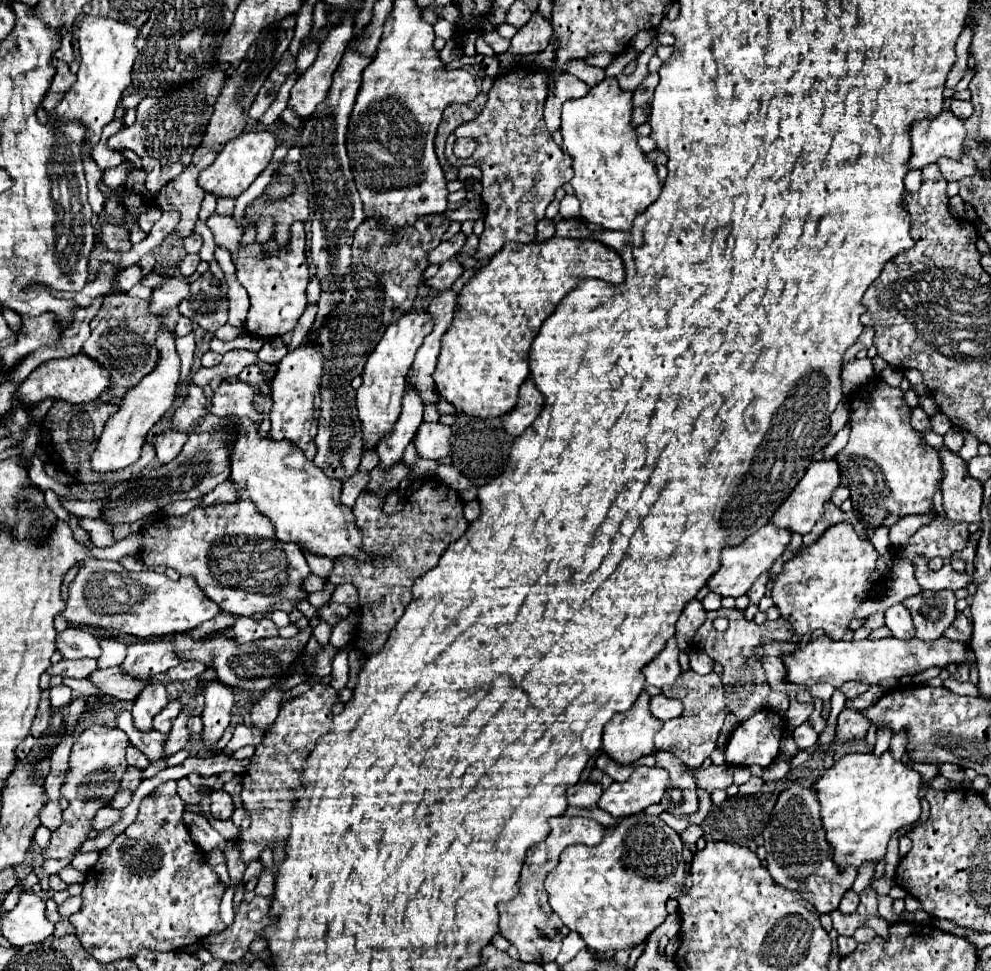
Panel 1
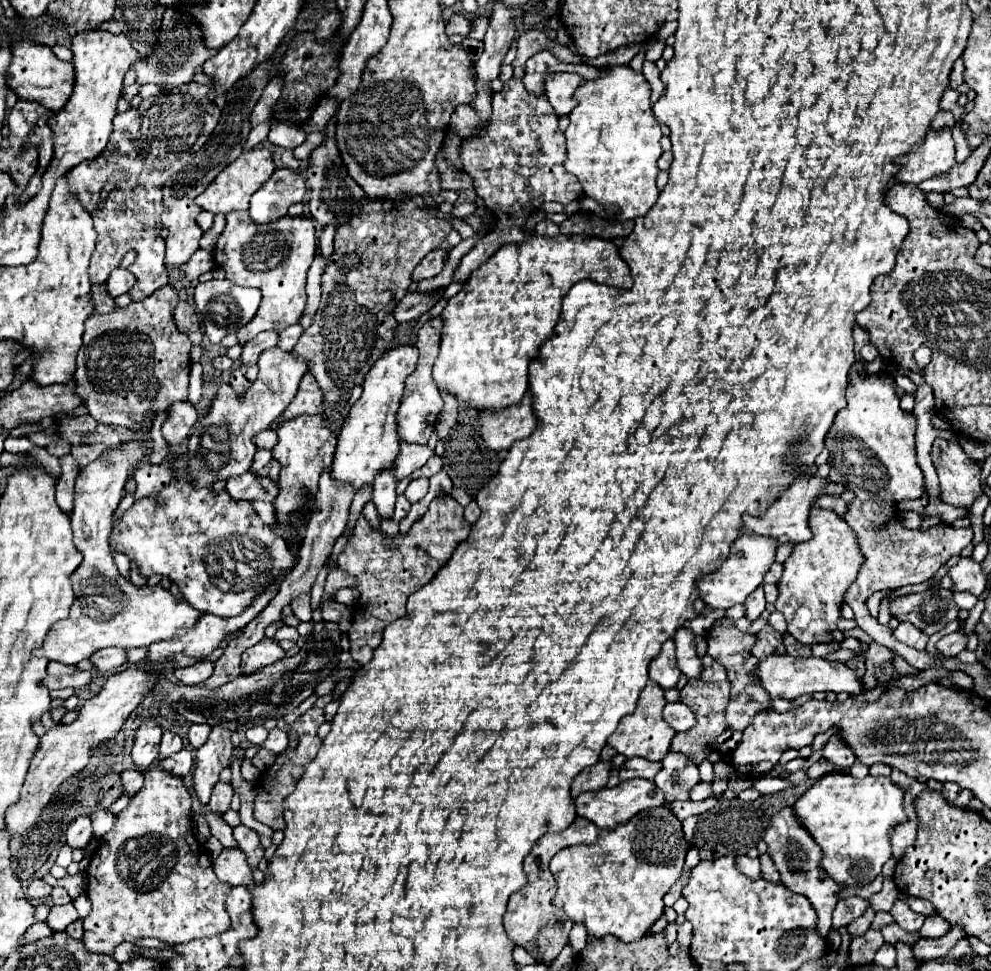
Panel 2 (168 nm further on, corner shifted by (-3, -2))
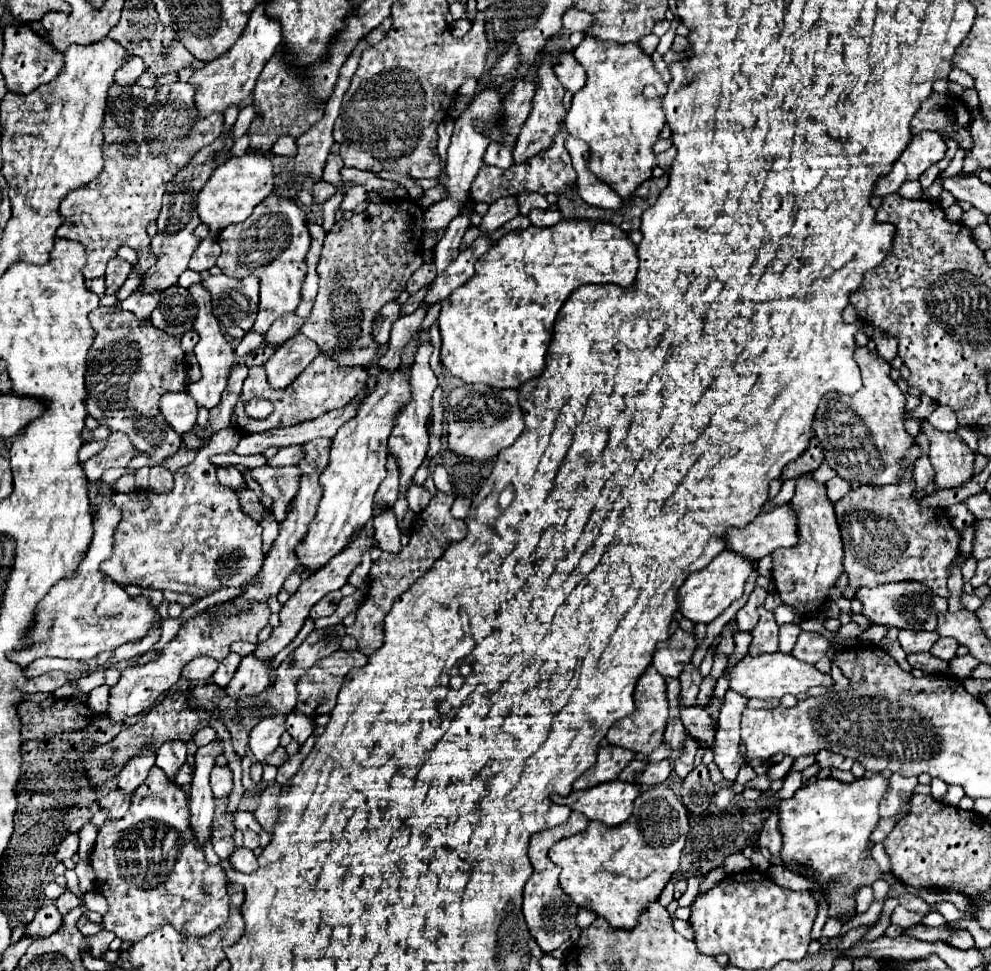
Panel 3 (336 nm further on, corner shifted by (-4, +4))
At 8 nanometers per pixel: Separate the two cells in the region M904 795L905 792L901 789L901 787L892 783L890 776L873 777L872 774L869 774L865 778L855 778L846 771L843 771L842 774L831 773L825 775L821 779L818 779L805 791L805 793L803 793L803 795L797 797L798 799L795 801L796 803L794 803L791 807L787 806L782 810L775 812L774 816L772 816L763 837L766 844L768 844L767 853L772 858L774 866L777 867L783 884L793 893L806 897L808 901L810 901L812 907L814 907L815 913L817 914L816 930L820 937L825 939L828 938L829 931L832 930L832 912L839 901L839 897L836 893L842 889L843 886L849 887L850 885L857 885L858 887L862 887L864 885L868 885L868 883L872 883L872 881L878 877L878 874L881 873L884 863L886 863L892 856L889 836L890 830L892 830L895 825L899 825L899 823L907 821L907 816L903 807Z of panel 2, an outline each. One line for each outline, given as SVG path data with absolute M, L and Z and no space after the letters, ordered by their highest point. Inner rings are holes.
M843 771L842 774L831 773L818 779L803 795L797 797L796 803L791 807L802 827L805 827L822 850L823 856L819 864L821 869L841 886L862 887L878 877L882 866L892 856L890 830L907 821L903 807L904 795L905 792L892 783L890 776L873 777L869 774L865 778L855 778Z
M790 806L775 812L767 825L763 839L768 844L767 853L772 858L774 866L777 867L783 884L793 893L806 897L810 901L817 914L816 930L818 935L825 939L828 938L829 931L832 930L832 912L839 901L836 893L843 886L835 883L828 873L819 866L823 856L822 850L805 827L802 827Z

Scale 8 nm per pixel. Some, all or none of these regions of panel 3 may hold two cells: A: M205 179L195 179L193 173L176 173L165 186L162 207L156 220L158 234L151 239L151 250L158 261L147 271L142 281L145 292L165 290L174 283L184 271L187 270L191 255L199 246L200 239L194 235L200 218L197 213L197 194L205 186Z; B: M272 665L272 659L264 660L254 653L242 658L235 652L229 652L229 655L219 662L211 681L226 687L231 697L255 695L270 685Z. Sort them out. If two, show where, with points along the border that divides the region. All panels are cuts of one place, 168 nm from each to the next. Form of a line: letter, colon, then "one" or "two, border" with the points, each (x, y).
A: one
B: two, border (242, 658), (235, 672), (226, 686)

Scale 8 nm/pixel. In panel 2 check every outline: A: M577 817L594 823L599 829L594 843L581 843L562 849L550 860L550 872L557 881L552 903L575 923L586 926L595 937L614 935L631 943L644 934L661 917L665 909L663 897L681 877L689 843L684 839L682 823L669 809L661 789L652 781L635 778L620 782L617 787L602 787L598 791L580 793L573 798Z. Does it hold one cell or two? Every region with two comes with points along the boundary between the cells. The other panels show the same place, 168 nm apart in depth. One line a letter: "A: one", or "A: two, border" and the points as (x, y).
A: two, border (665, 804), (645, 808), (625, 822), (618, 824), (612, 830), (599, 830)

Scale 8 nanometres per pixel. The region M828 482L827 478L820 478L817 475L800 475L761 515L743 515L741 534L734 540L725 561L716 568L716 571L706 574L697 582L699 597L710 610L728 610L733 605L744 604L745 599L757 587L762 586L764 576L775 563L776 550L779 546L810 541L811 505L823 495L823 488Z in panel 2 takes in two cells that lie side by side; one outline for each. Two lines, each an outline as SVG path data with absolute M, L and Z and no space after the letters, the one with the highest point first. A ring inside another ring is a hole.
M804 474L798 476L761 515L743 515L740 528L741 534L748 533L760 535L761 537L770 537L777 542L778 547L784 544L796 545L797 543L810 541L810 538L812 538L812 531L809 526L811 505L823 495L823 488L828 482L827 478L820 478L817 475Z
M740 534L734 540L730 552L725 561L721 563L716 571L706 574L698 580L697 589L699 597L710 607L710 610L726 609L737 604L744 604L745 599L762 586L764 576L769 571L772 564L775 563L777 542L770 537L761 537L760 535Z

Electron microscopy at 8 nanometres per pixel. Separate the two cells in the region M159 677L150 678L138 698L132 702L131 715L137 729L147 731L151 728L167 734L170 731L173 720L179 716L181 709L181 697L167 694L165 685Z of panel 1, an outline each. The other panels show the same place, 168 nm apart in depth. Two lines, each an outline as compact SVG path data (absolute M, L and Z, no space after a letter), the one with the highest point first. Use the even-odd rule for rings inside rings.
M159 677L150 678L149 684L145 686L138 698L132 702L131 715L137 729L147 731L153 728L152 722L155 715L158 715L167 705L170 693L167 694L165 685Z
M178 694L171 695L165 708L153 718L152 725L154 730L167 734L172 727L173 720L179 716L183 707L181 697Z

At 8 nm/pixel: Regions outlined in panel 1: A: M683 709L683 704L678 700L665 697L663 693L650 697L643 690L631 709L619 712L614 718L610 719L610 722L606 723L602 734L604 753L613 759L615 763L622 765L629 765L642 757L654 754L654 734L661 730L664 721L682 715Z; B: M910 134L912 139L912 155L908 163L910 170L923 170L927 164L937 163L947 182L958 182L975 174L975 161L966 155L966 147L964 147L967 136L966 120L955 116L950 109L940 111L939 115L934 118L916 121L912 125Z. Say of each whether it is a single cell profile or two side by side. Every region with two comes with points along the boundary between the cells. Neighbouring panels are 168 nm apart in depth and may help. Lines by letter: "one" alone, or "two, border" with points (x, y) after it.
A: two, border (650, 697), (648, 702), (649, 710), (663, 722)
B: two, border (965, 154), (958, 158), (942, 156), (936, 162)

